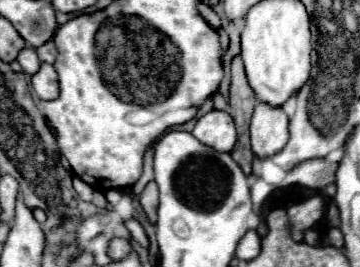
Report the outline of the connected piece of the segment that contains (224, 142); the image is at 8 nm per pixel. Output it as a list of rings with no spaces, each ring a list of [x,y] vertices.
[[[217,109],[205,113],[197,121],[193,135],[201,143],[213,147],[215,151],[231,151],[233,145],[237,143],[237,129],[233,117],[227,111],[217,111]]]

